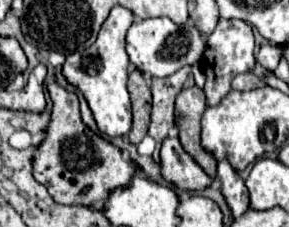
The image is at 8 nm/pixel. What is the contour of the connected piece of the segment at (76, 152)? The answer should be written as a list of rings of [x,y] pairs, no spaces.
[[[49,80],[47,90],[53,100],[53,112],[47,126],[47,138],[35,152],[33,176],[59,204],[81,204],[103,210],[107,204],[107,194],[119,186],[127,186],[127,182],[131,182],[133,174],[137,172],[137,164],[123,160],[117,146],[91,132],[83,124],[79,114],[79,98],[75,92],[67,92],[55,80]]]

